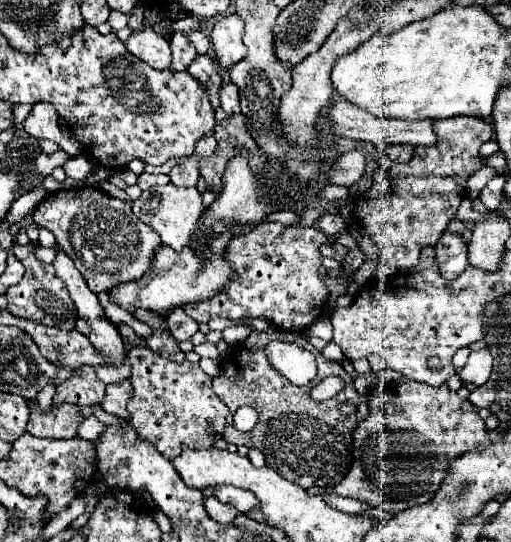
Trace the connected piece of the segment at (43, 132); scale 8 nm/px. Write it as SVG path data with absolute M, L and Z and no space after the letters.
M35 103L31 113L27 115L27 119L23 121L23 129L35 139L51 139L51 141L59 143L63 133L59 129L57 119L59 119L59 115L53 109L53 105Z

